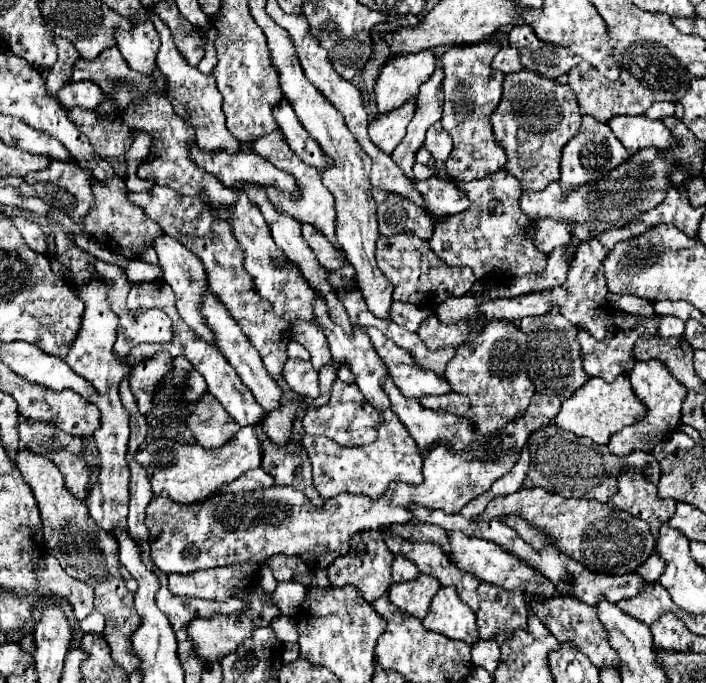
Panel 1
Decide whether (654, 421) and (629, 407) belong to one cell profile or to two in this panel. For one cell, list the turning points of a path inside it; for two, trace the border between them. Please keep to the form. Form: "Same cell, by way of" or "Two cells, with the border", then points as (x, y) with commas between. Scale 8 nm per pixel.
Two cells, with the border (618, 433), (624, 427), (629, 427), (641, 421), (647, 413), (647, 408), (645, 408), (642, 400), (634, 393), (632, 387)

